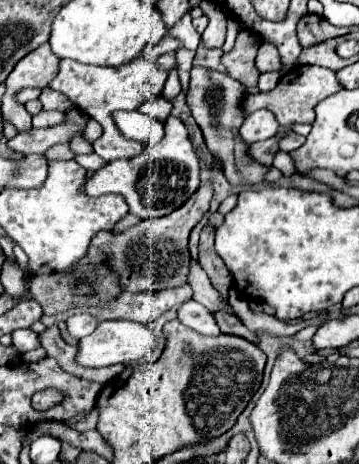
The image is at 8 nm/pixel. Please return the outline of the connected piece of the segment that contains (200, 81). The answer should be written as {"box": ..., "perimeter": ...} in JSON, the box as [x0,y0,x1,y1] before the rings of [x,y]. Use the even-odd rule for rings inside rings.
{"box":[186,67,268,185],"perimeter":[[[192,67],[190,71],[190,91],[186,103],[192,109],[196,123],[204,133],[204,141],[216,157],[222,161],[222,171],[232,185],[246,185],[246,183],[260,183],[264,181],[264,173],[268,167],[258,165],[250,157],[246,157],[246,143],[238,135],[238,127],[242,125],[244,117],[240,113],[240,99],[244,97],[244,85],[232,79],[228,73],[220,73],[208,67]]]}

